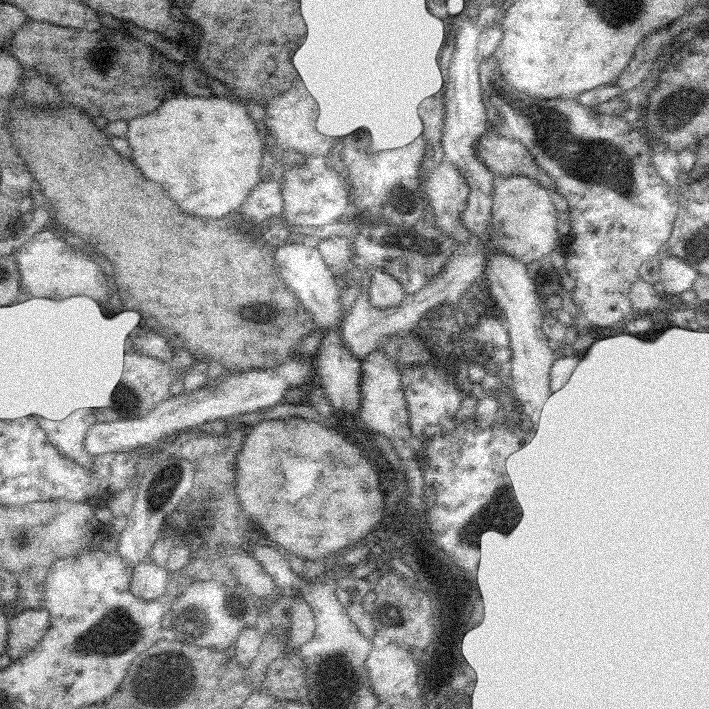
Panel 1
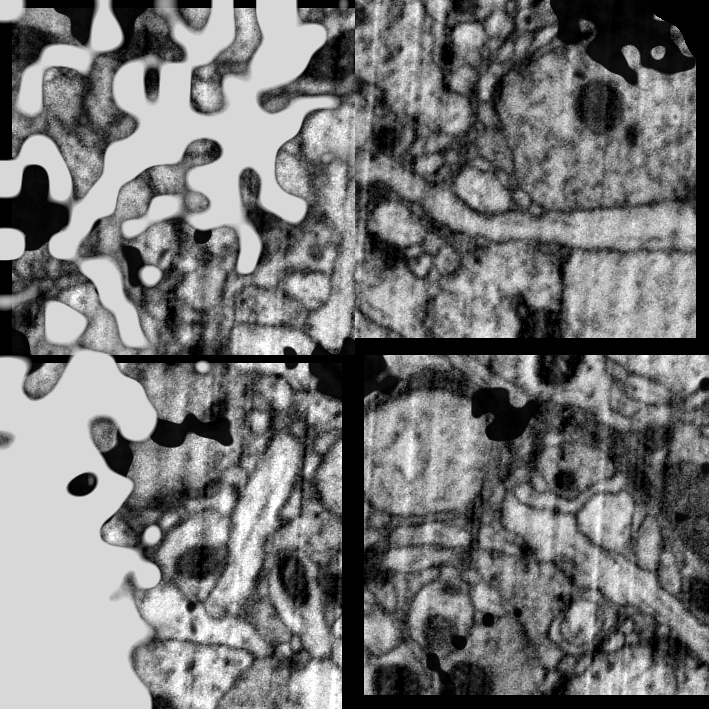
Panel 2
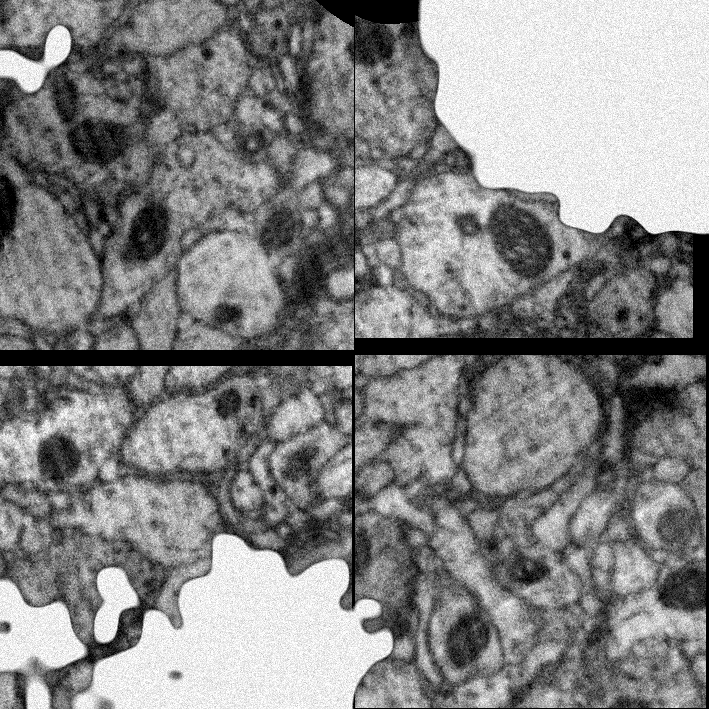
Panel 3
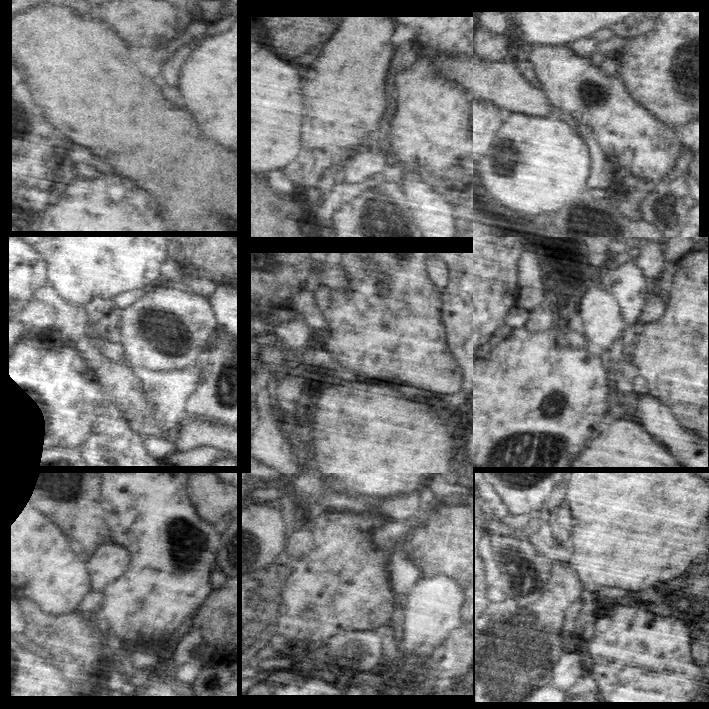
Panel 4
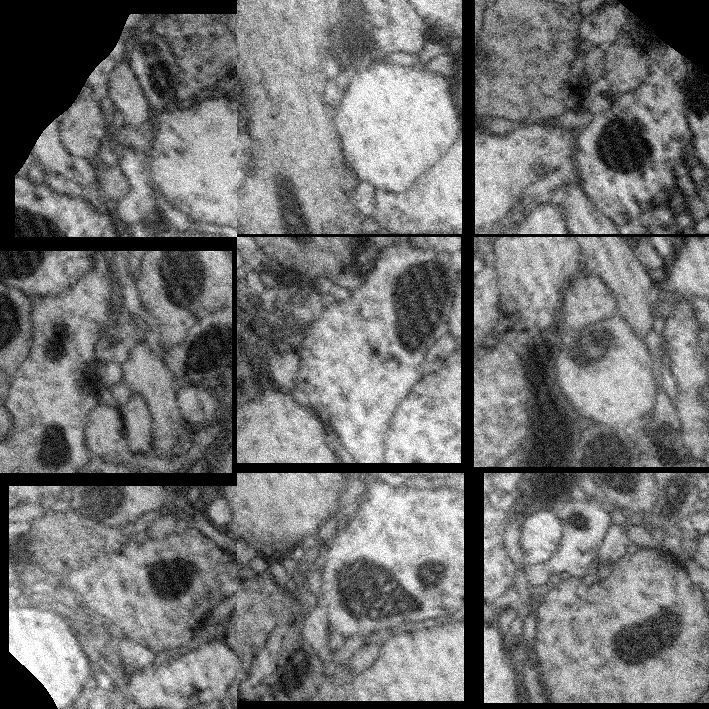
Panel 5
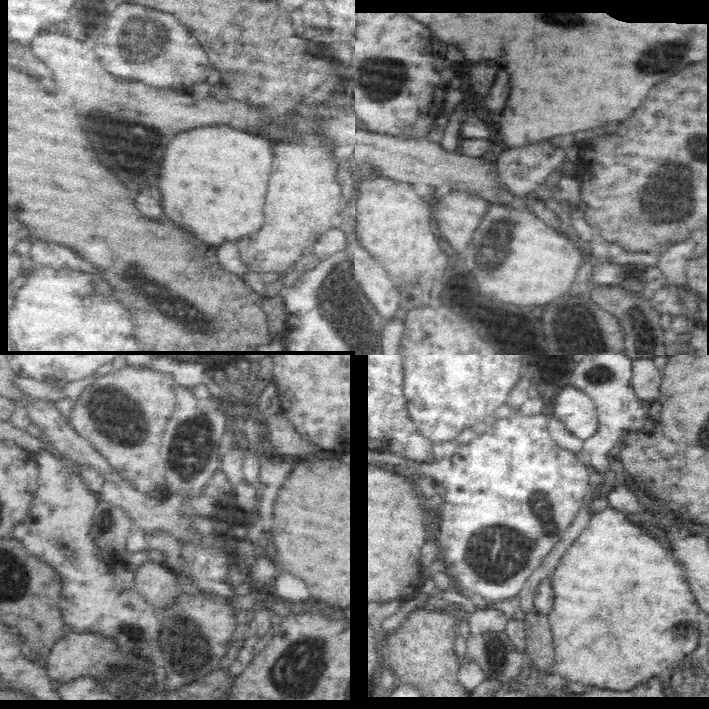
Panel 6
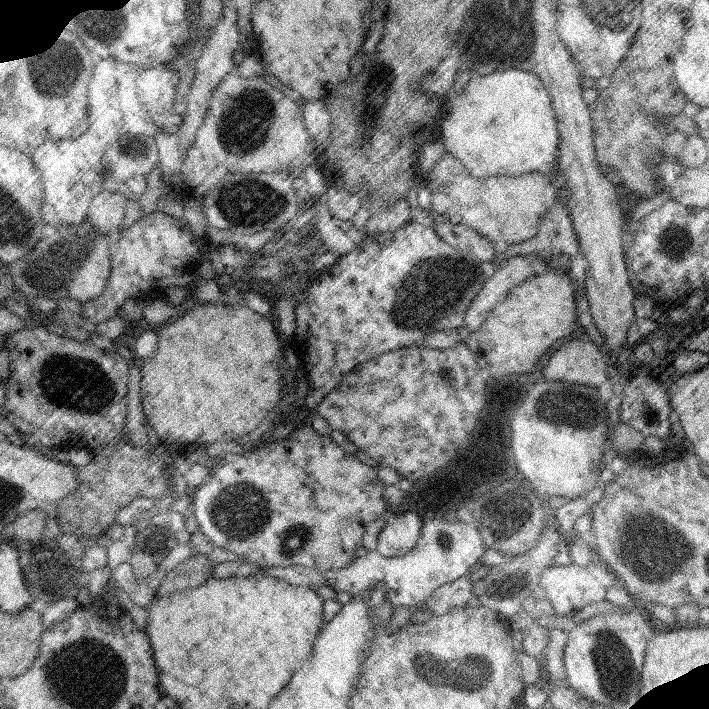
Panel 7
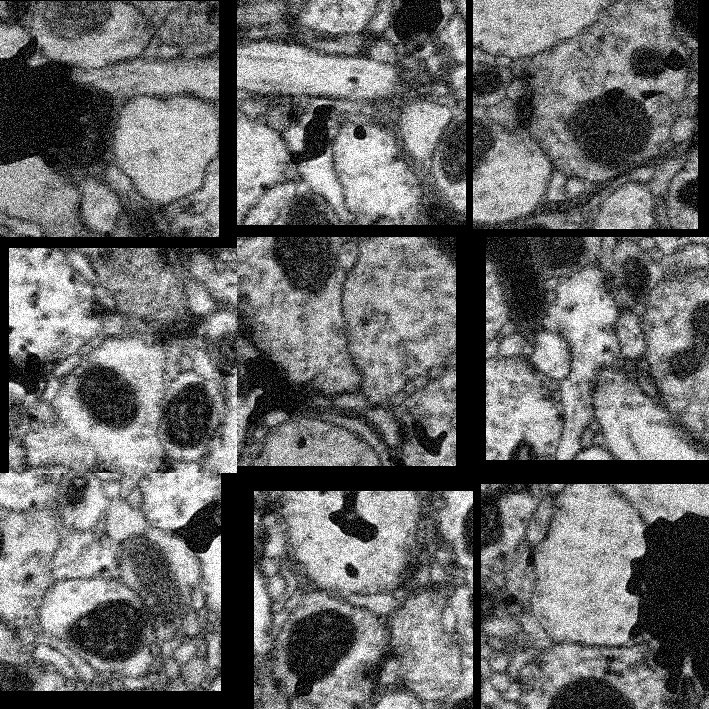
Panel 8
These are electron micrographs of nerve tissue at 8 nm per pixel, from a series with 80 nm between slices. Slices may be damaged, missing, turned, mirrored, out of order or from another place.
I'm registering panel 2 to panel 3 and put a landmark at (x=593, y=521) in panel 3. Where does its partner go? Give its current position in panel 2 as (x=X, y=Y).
(x=388, y=563)

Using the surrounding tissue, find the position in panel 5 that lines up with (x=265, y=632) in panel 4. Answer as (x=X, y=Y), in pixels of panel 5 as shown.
(x=70, y=576)

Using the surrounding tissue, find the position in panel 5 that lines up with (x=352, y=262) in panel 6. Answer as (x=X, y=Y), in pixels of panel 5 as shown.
(x=449, y=267)

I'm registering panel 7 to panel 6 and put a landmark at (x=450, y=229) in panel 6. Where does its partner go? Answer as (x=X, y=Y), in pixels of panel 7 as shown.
(x=557, y=359)

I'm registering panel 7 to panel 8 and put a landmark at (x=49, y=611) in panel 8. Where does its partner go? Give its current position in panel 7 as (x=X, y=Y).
(x=5, y=160)

